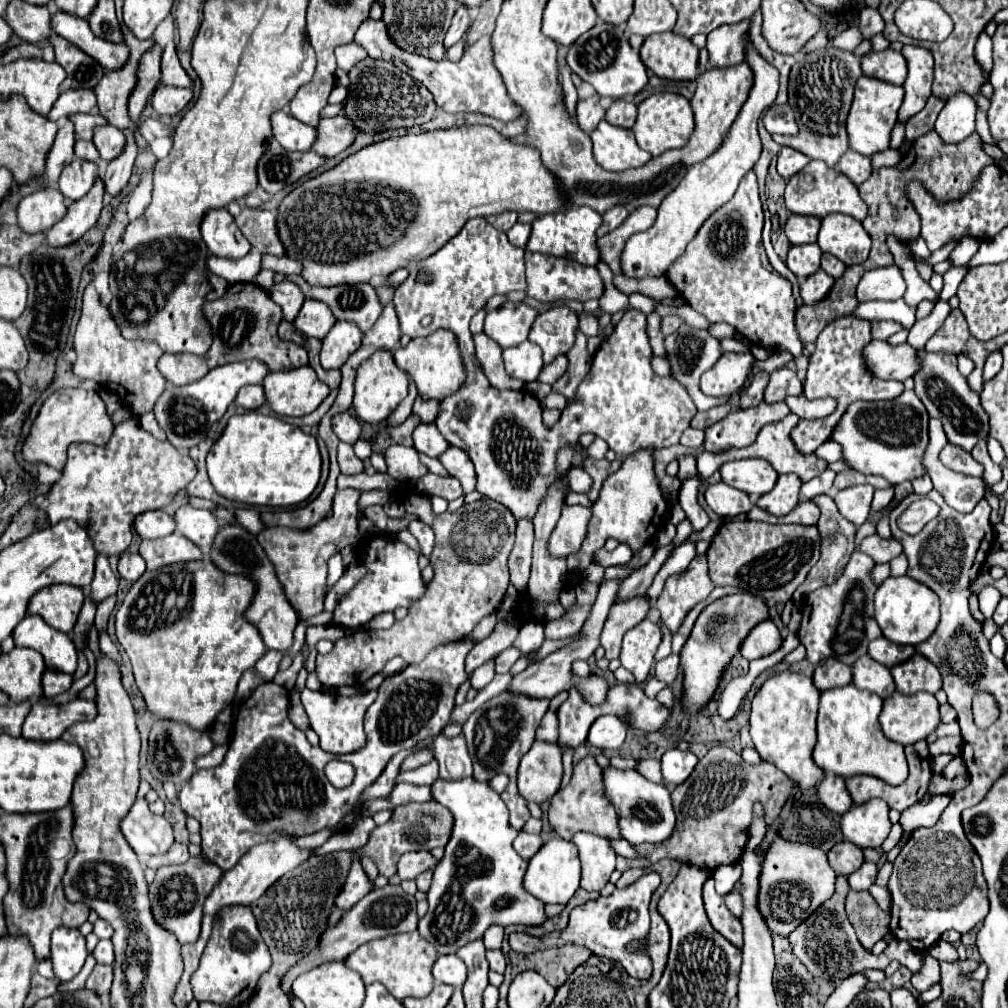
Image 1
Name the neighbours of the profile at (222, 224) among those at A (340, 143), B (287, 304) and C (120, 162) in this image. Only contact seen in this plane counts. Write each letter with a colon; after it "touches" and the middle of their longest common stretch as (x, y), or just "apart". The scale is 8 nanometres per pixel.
A: apart
B: apart
C: apart

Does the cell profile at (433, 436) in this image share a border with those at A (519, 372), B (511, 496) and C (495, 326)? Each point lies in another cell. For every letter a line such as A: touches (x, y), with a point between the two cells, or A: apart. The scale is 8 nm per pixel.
A: apart
B: touches (440, 433)
C: apart

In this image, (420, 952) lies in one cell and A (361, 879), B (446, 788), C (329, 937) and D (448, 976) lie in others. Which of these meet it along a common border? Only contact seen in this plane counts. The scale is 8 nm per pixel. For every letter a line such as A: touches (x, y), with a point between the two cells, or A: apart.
A: apart
B: touches (428, 942)
C: touches (377, 938)
D: touches (432, 969)

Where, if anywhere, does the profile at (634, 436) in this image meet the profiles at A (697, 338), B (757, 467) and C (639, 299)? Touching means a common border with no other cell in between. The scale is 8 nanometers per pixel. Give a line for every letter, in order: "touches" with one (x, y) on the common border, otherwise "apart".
A: touches (686, 391)
B: apart
C: touches (638, 310)

